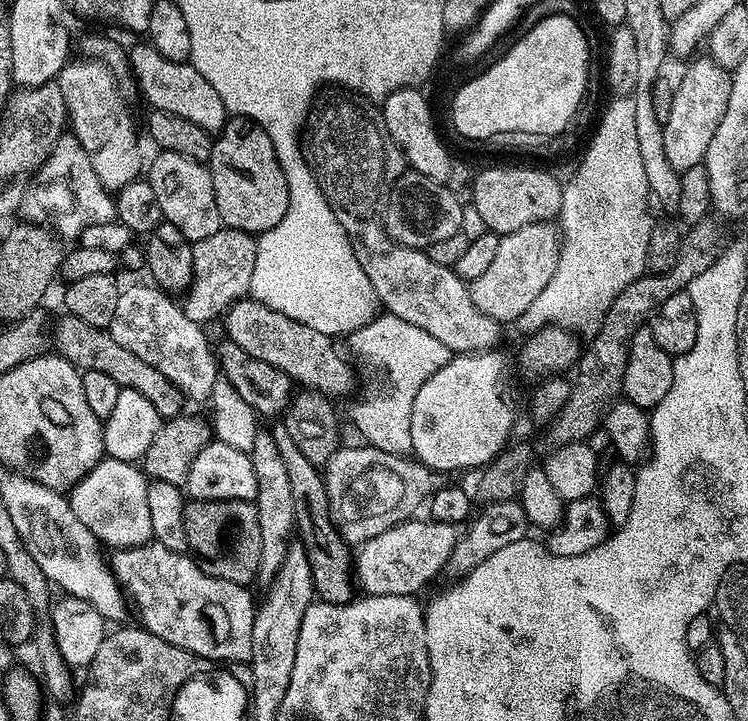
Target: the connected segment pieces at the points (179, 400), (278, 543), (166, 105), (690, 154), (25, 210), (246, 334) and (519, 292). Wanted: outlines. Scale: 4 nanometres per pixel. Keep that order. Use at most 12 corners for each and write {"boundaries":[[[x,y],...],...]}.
{"boundaries":[[[64,314],[50,340],[62,359],[138,390],[161,418],[186,397],[118,346],[109,329]],[[257,431],[249,456],[262,539],[261,585],[281,568],[294,496],[277,443]],[[147,42],[127,53],[157,112],[218,134],[230,114],[190,62]],[[707,54],[683,69],[663,125],[666,162],[704,163],[732,77]],[[76,136],[24,188],[19,215],[75,241],[117,219]],[[251,298],[223,335],[301,389],[336,398],[348,368],[332,345]],[[552,222],[500,236],[468,293],[514,322],[546,290],[561,233]]]}

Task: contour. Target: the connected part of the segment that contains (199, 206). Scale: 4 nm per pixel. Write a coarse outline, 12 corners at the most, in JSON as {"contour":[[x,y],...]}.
{"contour":[[163,150],[147,165],[163,219],[190,242],[222,225],[207,163]]}

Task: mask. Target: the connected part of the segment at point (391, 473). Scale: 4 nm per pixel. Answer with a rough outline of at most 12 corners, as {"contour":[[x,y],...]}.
{"contour":[[337,448],[328,519],[359,546],[411,520],[434,491],[415,459]]}

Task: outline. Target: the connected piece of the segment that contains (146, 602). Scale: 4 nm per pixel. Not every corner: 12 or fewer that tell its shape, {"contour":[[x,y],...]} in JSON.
{"contour":[[155,542],[110,556],[147,632],[251,661],[245,585]]}

